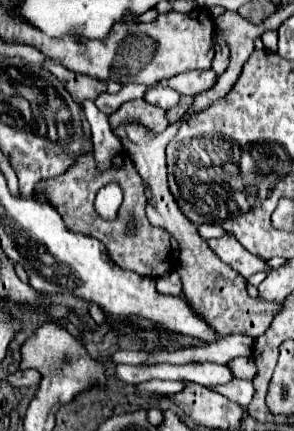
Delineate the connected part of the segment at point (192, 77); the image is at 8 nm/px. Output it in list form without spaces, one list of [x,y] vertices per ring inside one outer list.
[[[190,70],[190,72],[182,72],[166,82],[166,86],[174,88],[180,94],[188,94],[188,96],[196,96],[196,94],[212,88],[214,84],[216,84],[214,70],[206,70],[206,72]]]

